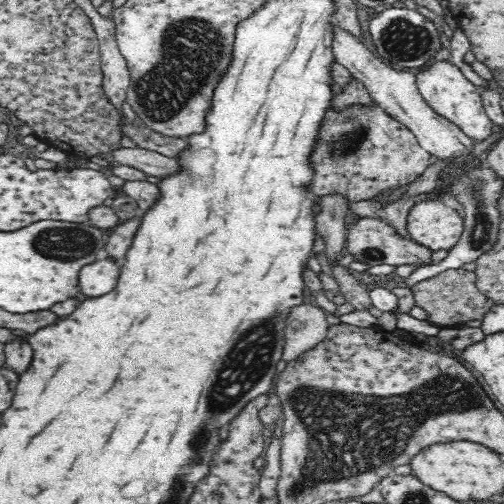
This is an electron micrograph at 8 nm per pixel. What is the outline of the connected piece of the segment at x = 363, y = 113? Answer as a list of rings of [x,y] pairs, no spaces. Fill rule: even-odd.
[[[370,100],[370,104],[352,104],[346,106],[342,110],[332,110],[334,106],[330,106],[326,110],[326,118],[322,122],[322,130],[320,130],[320,142],[316,148],[312,148],[314,152],[310,154],[310,166],[314,170],[314,180],[312,184],[306,186],[306,190],[310,190],[314,194],[314,198],[322,198],[322,196],[330,196],[330,194],[338,194],[348,198],[350,202],[360,202],[360,200],[372,200],[376,194],[384,192],[384,190],[396,190],[398,186],[408,186],[412,182],[416,182],[426,168],[432,166],[434,158],[430,152],[426,152],[418,138],[414,136],[412,130],[404,128],[400,122],[396,122],[390,114],[386,114],[378,102]]]

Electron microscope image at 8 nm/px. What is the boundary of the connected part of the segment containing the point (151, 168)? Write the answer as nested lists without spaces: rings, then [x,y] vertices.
[[[118,148],[110,152],[110,160],[120,162],[122,166],[138,168],[150,176],[158,176],[160,180],[172,174],[178,174],[182,170],[178,164],[178,158],[162,156],[158,152],[150,152],[144,148]]]

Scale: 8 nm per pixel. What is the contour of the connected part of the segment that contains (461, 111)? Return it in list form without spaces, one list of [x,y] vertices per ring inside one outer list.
[[[442,60],[442,62],[432,62],[428,66],[422,66],[416,76],[416,84],[420,94],[424,96],[424,100],[432,106],[432,110],[436,110],[442,118],[446,118],[448,122],[452,122],[454,126],[458,126],[468,138],[478,142],[484,142],[486,138],[490,138],[490,134],[496,130],[496,124],[490,122],[484,100],[482,100],[482,86],[474,86],[474,82],[470,82],[466,78],[466,74],[452,62]]]

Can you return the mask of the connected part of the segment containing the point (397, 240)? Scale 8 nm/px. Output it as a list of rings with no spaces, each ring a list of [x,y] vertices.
[[[354,218],[348,224],[348,236],[346,236],[346,250],[344,254],[352,254],[354,260],[364,262],[368,266],[378,266],[378,264],[392,264],[392,266],[400,266],[400,264],[416,264],[420,266],[422,262],[430,262],[432,258],[430,248],[404,238],[396,232],[394,226],[382,222],[380,218]]]

